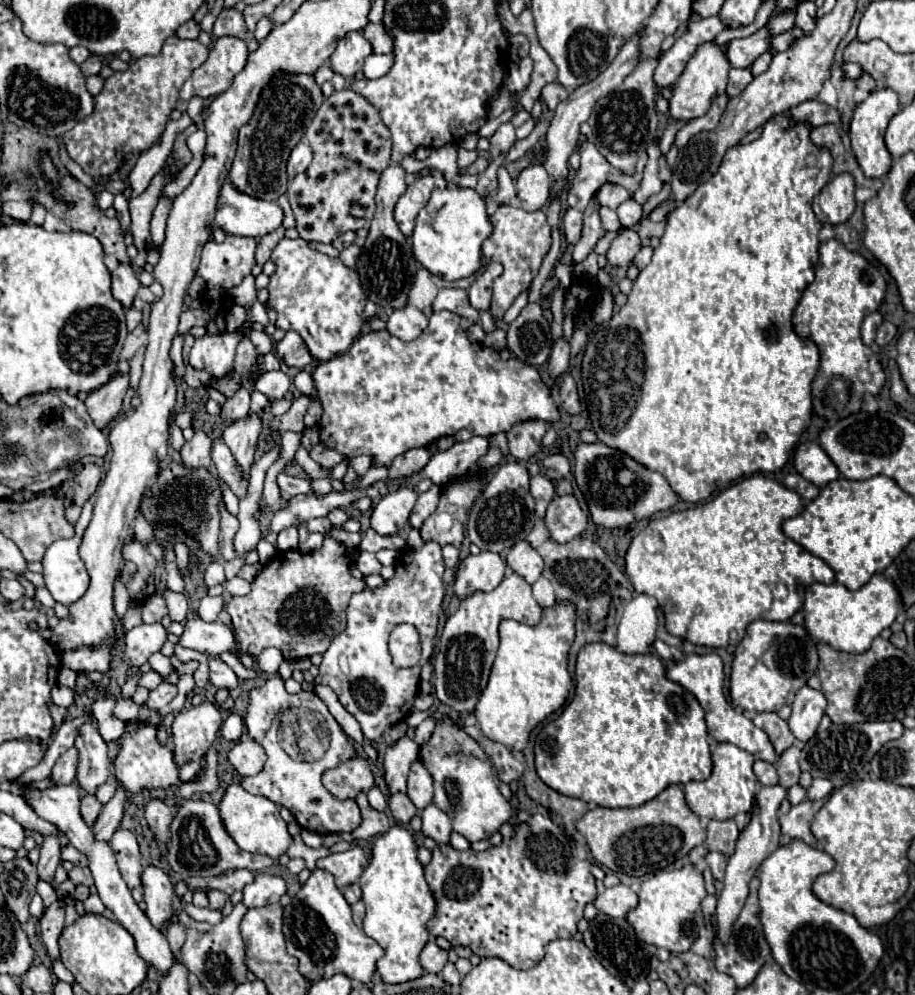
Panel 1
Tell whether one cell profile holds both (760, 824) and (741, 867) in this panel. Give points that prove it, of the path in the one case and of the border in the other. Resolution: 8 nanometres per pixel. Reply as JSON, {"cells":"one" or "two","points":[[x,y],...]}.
{"cells":"one","points":[[746,845]]}

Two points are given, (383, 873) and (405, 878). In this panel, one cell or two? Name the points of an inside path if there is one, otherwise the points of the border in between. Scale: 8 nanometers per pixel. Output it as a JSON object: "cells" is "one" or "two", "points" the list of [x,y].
{"cells":"one","points":[[393,883]]}

